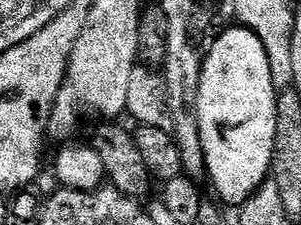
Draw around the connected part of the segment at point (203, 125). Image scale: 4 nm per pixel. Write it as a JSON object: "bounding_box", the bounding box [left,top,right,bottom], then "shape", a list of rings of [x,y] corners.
{"bounding_box":[197,25,278,208],"shape":[[[234,25],[213,39],[208,47],[201,69],[197,119],[199,136],[203,140],[205,168],[208,181],[213,181],[217,194],[232,208],[239,208],[267,181],[273,169],[275,148],[275,116],[277,115],[278,88],[271,80],[271,64],[267,64],[267,51],[255,32]]]}

